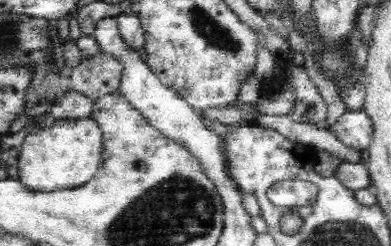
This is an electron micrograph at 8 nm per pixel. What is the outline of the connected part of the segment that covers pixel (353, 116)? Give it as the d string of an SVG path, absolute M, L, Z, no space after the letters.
M364 109L345 111L335 124L331 124L330 131L345 146L361 152L370 146L373 123Z

